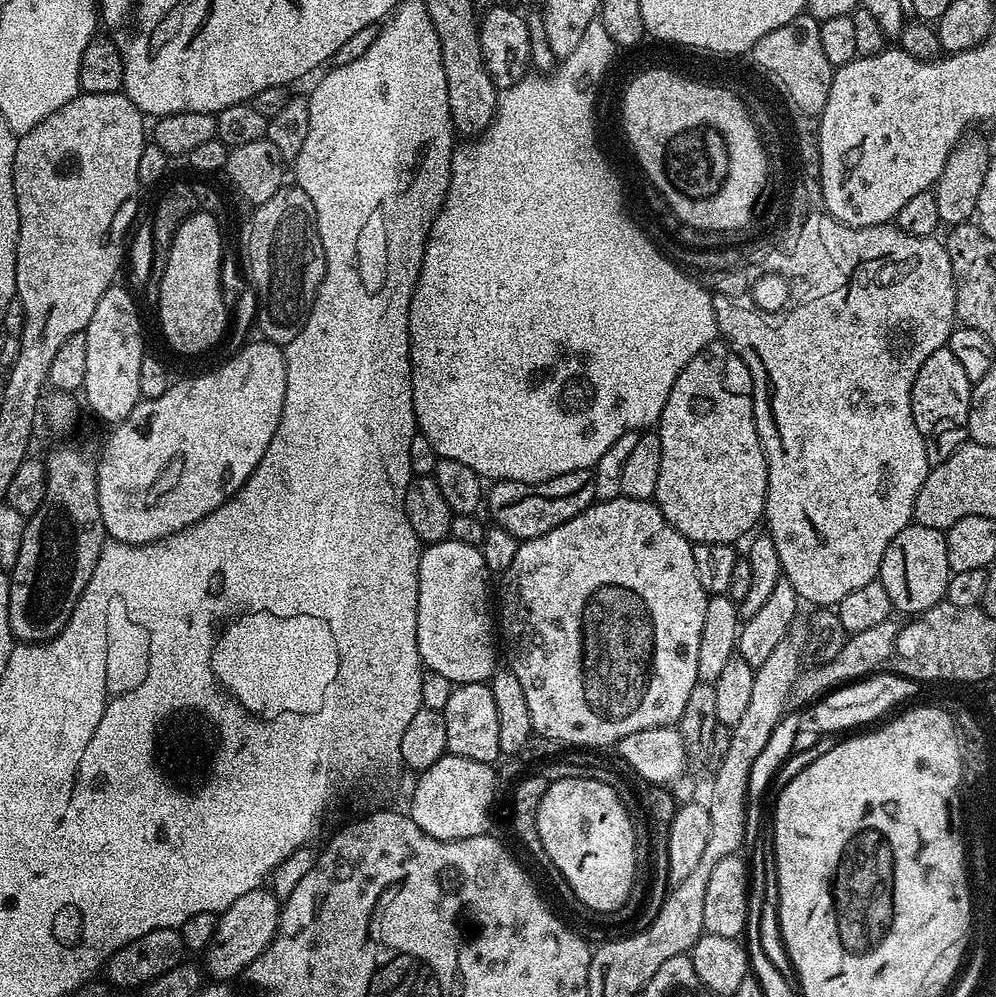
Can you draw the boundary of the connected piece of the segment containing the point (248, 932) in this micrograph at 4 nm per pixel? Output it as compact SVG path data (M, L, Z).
M261 886L250 894L242 894L242 898L238 898L238 902L231 904L217 919L216 933L206 949L209 968L207 971L212 971L217 976L217 981L235 981L244 973L246 966L250 966L250 962L254 962L271 946L273 938L276 937L280 928L282 904L279 899L276 901L274 893L267 892L266 889L267 887Z

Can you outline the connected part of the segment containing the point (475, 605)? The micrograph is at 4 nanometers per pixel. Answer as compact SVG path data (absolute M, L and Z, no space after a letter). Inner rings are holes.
M454 539L440 540L437 544L428 544L427 547L421 551L420 565L418 566L418 650L420 651L420 658L423 667L430 672L438 672L445 675L446 678L452 680L453 685L457 684L483 684L491 681L493 672L498 667L496 661L496 644L498 648L498 640L492 637L492 628L494 632L494 612L488 609L488 579L490 573L484 555L481 554L479 547L474 544L467 544L466 542L458 542Z

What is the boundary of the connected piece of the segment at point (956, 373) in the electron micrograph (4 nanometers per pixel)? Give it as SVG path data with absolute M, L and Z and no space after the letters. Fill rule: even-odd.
M946 346L934 350L934 354L922 362L922 370L918 370L918 378L914 378L912 387L912 413L914 426L918 426L918 434L922 434L922 442L926 446L929 465L941 464L969 439L968 419L973 383L966 378L966 370L962 370L958 358L954 358Z

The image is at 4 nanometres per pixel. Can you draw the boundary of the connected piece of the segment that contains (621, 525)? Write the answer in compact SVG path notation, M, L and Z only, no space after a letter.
M619 495L614 500L601 500L594 502L586 510L582 510L574 518L570 518L566 522L562 522L562 526L554 526L554 530L550 530L546 534L542 534L538 538L530 538L529 540L517 543L516 553L514 554L514 562L510 562L507 572L503 573L504 593L500 596L500 612L498 608L498 628L504 631L504 640L502 636L502 644L508 647L508 660L512 672L518 678L518 682L522 682L522 690L526 694L526 706L530 706L530 722L532 723L533 733L543 734L551 740L560 741L561 745L568 744L585 744L588 748L604 748L607 744L615 745L617 741L623 739L624 736L634 734L635 731L646 730L647 728L667 728L675 725L680 719L685 707L686 700L690 696L690 692L697 684L700 674L700 663L698 662L698 638L702 638L702 618L706 614L706 602L709 593L705 592L702 582L698 582L698 569L694 566L694 554L692 553L692 541L686 539L668 519L660 512L660 508L652 500L631 500L629 496Z

